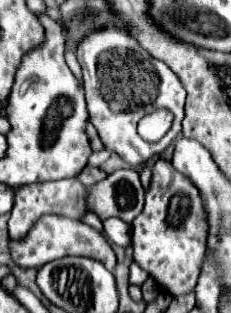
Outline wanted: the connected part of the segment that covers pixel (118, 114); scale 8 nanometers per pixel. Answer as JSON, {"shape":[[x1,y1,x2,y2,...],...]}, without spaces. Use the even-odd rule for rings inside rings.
{"shape":[[106,26,104,30,86,36,78,44,76,56,84,74,90,122,98,130,104,146,126,160,130,166,144,166,152,156,162,154,180,134,180,122,184,118,186,92,180,84,180,78,164,62,144,52,134,36,114,26],[158,108,168,108,174,114,174,122,164,136,164,144,150,144,138,136,136,124,140,118]]}

